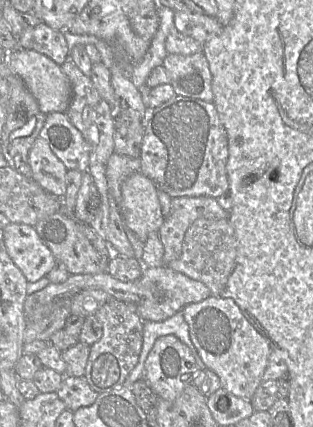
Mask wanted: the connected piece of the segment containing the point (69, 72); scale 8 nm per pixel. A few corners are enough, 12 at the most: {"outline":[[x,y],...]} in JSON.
{"outline":[[67,59],[66,114],[89,145],[88,171],[101,207],[90,226],[107,241],[106,164],[114,153],[115,112],[90,76]]}

